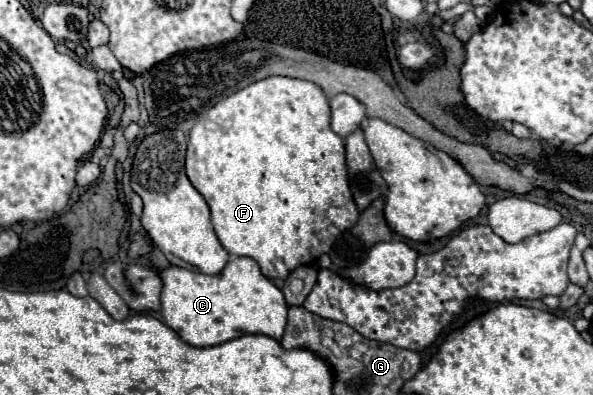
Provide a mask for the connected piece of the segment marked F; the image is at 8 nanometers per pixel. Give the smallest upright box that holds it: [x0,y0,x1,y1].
[186,75,358,279]

